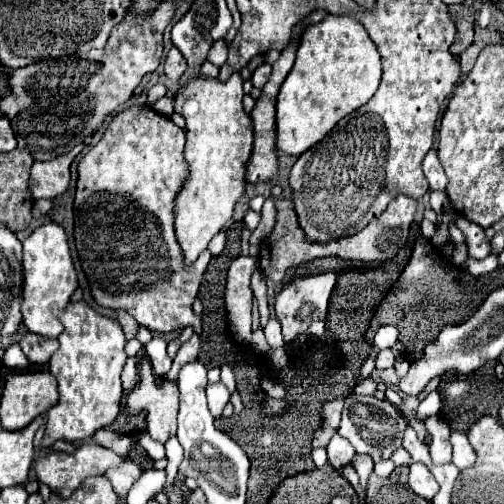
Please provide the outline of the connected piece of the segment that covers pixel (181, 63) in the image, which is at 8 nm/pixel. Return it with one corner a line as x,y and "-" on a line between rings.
171,48
167,58
165,58
165,76
169,80
179,80
185,74
187,66
185,66
185,58
177,48

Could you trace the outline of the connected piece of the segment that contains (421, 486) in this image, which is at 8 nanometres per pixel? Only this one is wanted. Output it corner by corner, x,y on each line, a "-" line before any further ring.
413,462
409,468
409,488
415,494
423,496
427,502
431,502
433,496
439,492
439,484
433,478
433,474
427,470
427,466
419,462

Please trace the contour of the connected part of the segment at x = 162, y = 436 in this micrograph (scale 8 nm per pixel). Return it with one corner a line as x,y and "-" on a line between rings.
147,360
141,362
139,386
127,394
127,408
131,414
139,412
141,408
147,410
147,430
157,430
157,434
151,434
153,440
165,444
167,438
175,436
179,412
177,386
169,380
165,380
163,386
155,385
155,376

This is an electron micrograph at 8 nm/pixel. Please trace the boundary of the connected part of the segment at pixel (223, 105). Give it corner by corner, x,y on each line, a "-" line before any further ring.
233,74
227,84
215,78
191,78
175,98
175,112
187,122
185,160
191,166
189,180
177,196
175,210
175,232
187,264
195,262
195,258
207,250
211,238
233,216
235,202
245,190
243,166
253,148
253,122
249,114
243,112
241,100
243,80
239,74

